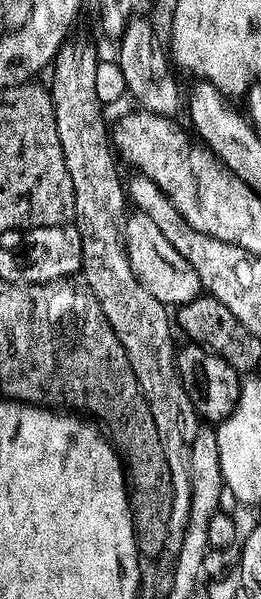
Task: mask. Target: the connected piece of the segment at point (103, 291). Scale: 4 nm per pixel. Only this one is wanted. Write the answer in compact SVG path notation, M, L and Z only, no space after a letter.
M73 39L71 42L64 43L63 46L60 47L59 52L56 53L56 59L50 68L50 73L52 72L52 84L50 83L50 91L52 93L52 104L56 108L56 125L58 126L58 142L62 142L62 154L64 155L64 161L66 162L66 170L70 174L70 182L74 186L74 210L76 211L76 218L74 221L74 226L78 230L78 234L82 238L82 279L83 279L84 283L87 284L89 290L91 290L92 293L94 294L94 298L98 298L98 306L102 306L102 314L106 314L106 318L110 322L110 326L114 330L114 334L118 334L118 342L122 342L122 346L124 347L124 349L126 350L126 354L130 358L130 366L132 367L132 369L134 370L134 374L138 378L138 386L142 386L142 394L144 395L144 397L146 398L146 402L150 406L150 414L154 414L154 426L158 426L158 438L162 438L162 450L166 450L166 466L170 466L170 482L172 483L172 505L170 506L170 522L168 523L168 539L165 540L165 542L164 542L164 552L168 553L168 554L174 554L182 546L182 538L184 537L184 531L186 530L186 526L188 525L188 519L190 518L190 494L192 493L192 483L190 482L190 462L191 462L190 454L191 454L191 451L194 450L194 438L198 434L198 430L200 429L200 427L202 427L202 421L201 421L200 417L196 415L194 406L190 402L190 398L188 397L188 395L186 394L186 390L182 386L182 382L180 381L180 375L178 374L178 370L176 369L176 353L178 351L178 348L177 348L177 345L175 345L175 346L172 345L172 330L174 331L174 328L173 328L172 324L171 324L171 326L168 325L169 309L165 306L165 304L162 303L161 300L159 300L158 298L154 298L154 294L150 294L150 290L146 290L145 288L142 287L142 285L140 284L140 279L138 277L136 277L136 275L134 274L134 270L130 266L130 258L128 257L128 255L126 254L126 250L124 249L124 234L122 231L122 225L126 219L126 211L124 212L124 204L125 204L125 208L126 208L126 184L123 179L120 181L120 172L118 169L116 169L116 164L118 165L118 162L117 162L117 159L114 157L113 151L110 149L110 144L109 144L110 136L109 136L109 133L107 132L106 124L105 124L105 128L104 128L104 116L102 113L100 113L100 111L102 111L102 105L101 105L100 99L98 98L98 94L96 93L96 65L98 63L98 55L96 56L95 50L92 49L90 45L83 44L83 42L80 40L76 40L76 41L74 41L74 40L75 39Z

